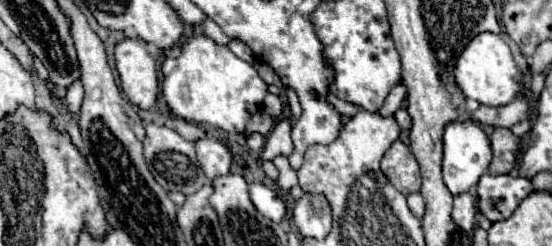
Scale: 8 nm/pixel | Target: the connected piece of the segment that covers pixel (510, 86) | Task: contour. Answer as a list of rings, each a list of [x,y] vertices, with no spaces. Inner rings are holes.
[[[483,32],[467,44],[455,66],[455,80],[467,98],[485,106],[505,106],[519,96],[519,68],[513,54],[501,36],[491,32]]]

